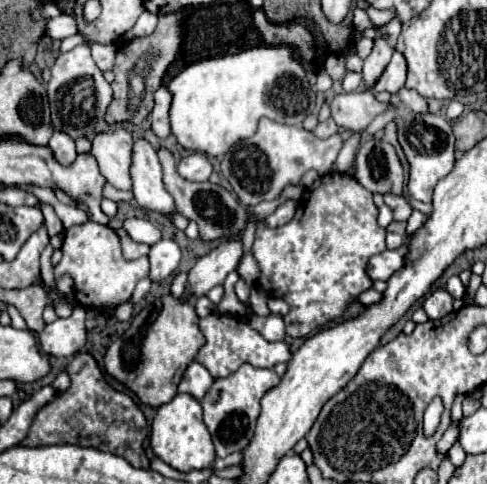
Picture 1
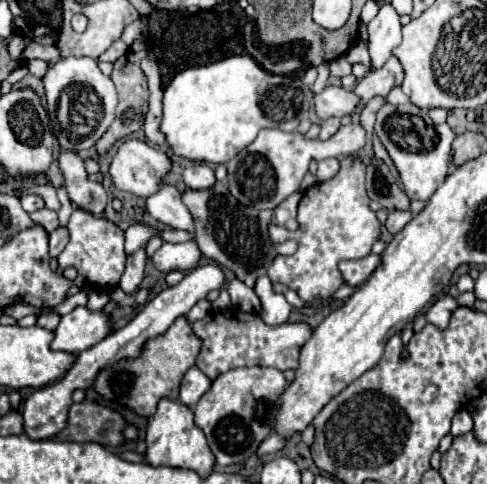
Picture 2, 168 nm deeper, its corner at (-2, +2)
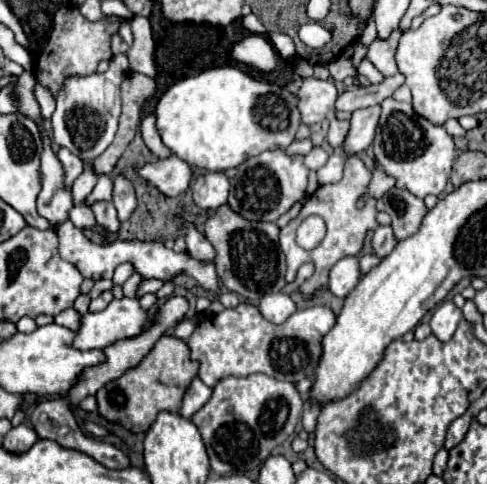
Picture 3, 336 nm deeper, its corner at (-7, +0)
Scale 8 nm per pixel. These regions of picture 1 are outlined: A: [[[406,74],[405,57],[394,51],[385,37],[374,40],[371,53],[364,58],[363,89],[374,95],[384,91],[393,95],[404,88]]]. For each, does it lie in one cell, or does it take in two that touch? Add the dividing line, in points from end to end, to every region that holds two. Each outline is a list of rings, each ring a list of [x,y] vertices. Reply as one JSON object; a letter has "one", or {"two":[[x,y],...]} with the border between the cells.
{"A":{"two":[[394,51],[383,71],[369,87],[370,89]]}}

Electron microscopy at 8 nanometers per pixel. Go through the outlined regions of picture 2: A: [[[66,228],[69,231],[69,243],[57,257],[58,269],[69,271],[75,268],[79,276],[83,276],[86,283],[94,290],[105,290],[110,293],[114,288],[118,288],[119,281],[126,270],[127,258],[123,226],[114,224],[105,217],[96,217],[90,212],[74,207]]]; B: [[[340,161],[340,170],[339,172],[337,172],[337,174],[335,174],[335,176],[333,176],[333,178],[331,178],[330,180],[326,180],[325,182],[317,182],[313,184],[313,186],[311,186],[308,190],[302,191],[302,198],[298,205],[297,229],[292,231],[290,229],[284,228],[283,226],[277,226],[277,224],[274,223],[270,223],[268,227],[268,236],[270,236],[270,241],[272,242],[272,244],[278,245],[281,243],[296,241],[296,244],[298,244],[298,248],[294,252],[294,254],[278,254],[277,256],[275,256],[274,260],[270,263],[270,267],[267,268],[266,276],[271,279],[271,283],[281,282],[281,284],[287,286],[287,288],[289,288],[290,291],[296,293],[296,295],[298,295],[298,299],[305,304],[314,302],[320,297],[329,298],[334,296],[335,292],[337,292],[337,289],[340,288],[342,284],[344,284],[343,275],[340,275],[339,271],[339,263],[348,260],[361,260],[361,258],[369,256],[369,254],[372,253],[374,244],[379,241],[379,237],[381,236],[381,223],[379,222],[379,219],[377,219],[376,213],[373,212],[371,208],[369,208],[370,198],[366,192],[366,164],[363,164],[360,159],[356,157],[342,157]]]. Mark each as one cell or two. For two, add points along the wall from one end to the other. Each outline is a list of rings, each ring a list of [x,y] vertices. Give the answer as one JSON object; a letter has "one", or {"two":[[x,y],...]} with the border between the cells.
{"A":"one","B":"one"}

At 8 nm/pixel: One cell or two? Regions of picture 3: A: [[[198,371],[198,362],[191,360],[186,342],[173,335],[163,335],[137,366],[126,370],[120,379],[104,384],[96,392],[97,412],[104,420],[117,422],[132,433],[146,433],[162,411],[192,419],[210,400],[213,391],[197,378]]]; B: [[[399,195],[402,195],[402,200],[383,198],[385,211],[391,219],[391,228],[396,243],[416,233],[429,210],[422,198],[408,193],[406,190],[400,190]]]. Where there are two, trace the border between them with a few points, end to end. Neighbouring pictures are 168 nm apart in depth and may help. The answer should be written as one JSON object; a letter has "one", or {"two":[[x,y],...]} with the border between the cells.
{"A":{"two":[[196,377],[189,383],[183,393],[179,412]]},"B":"one"}

